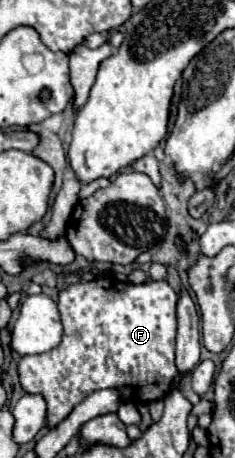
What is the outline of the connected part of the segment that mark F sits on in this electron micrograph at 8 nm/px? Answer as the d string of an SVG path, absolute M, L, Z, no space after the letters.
M102 276L102 278L96 278L96 280L90 280L90 282L84 282L84 284L72 284L68 286L66 290L60 292L60 298L58 298L58 310L60 310L60 318L62 318L62 324L64 324L64 334L62 334L62 342L50 350L50 352L44 352L44 354L36 354L36 356L22 356L20 362L18 362L18 376L20 376L20 384L24 388L24 392L34 392L34 394L42 394L46 404L48 404L48 426L54 428L62 418L66 418L72 408L84 400L88 394L96 392L96 390L102 390L102 388L116 388L122 396L124 396L124 402L150 402L154 398L164 398L170 388L172 388L172 378L178 374L178 368L176 368L176 356L174 356L174 350L176 350L176 292L170 288L170 284L166 280L160 280L160 282L144 282L144 284L130 284L130 282L118 282L118 280L112 280L114 276Z

